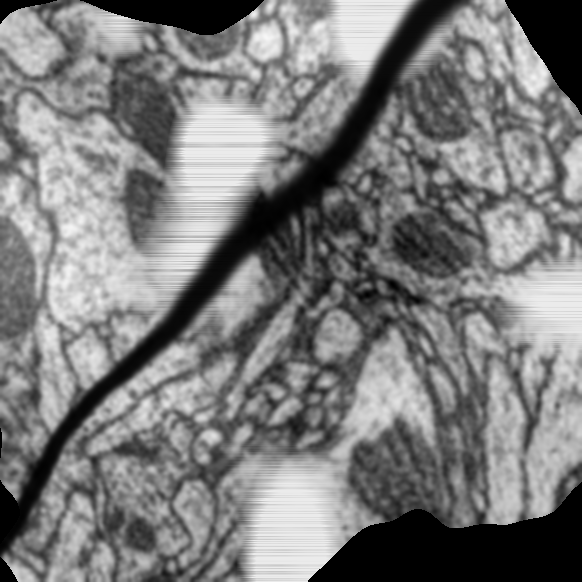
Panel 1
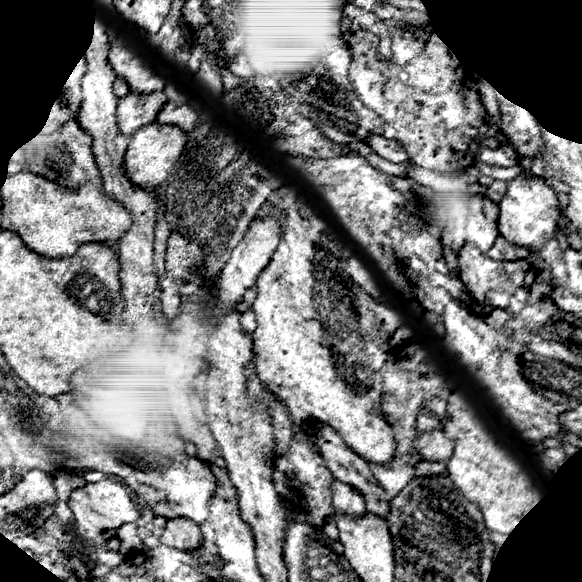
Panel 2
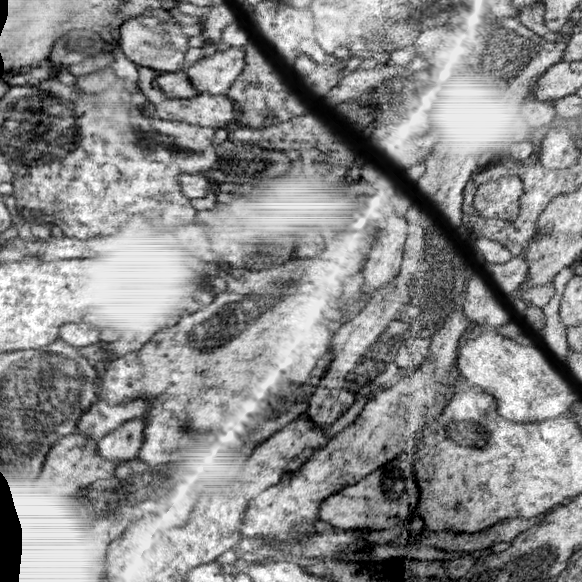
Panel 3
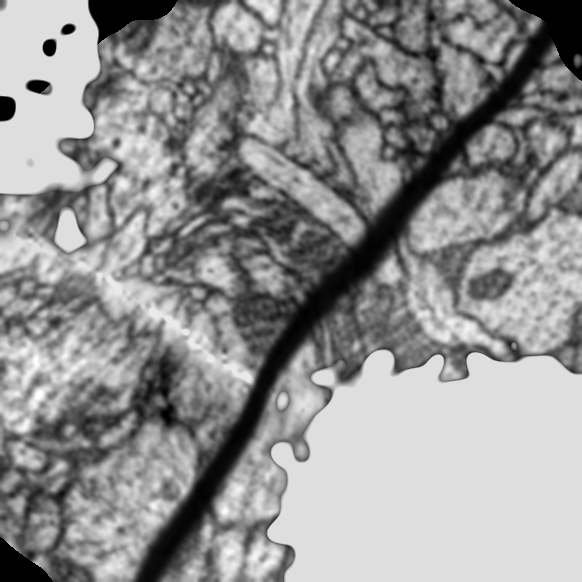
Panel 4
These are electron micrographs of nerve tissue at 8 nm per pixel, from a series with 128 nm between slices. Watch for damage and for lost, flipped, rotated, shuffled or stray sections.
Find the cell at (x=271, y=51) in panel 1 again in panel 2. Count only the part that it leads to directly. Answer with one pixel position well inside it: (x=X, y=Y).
(x=135, y=112)

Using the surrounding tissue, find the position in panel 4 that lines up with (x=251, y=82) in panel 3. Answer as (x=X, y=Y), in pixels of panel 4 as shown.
(x=126, y=215)

